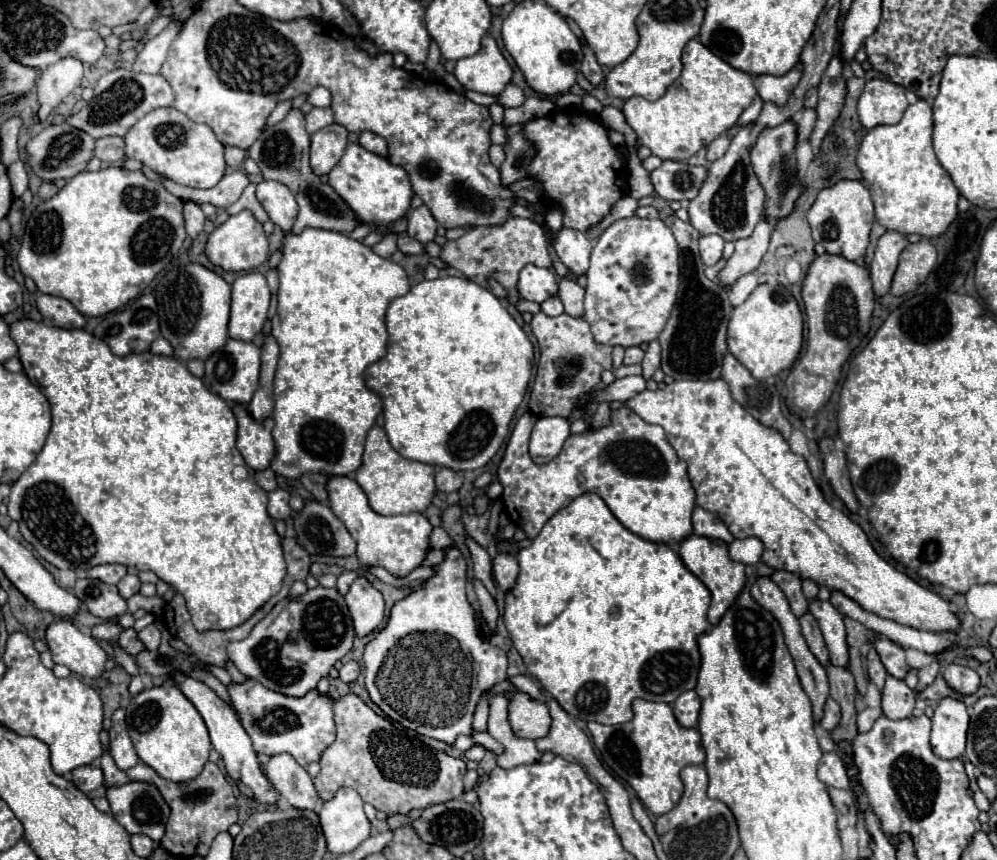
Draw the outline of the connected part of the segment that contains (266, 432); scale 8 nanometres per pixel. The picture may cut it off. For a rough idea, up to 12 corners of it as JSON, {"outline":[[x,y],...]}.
{"outline":[[245,406],[237,448],[253,470],[267,470],[275,456],[271,418],[255,422]]}

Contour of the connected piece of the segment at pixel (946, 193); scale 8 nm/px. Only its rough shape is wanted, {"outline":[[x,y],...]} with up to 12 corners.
{"outline":[[931,106],[871,128],[857,166],[887,230],[933,238],[959,190]]}

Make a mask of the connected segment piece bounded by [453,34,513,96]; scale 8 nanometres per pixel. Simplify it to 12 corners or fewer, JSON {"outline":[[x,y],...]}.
{"outline":[[493,36],[453,74],[467,90],[497,96],[513,70]]}

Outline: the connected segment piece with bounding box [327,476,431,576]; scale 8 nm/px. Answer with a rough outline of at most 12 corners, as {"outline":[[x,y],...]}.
{"outline":[[349,476],[327,478],[333,514],[363,566],[393,576],[429,548],[423,514],[381,516]]}

